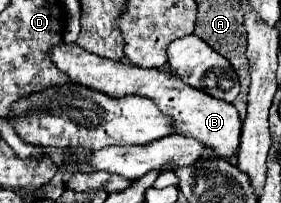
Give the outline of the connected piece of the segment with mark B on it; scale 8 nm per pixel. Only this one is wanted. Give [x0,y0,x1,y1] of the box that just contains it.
[51,43,241,155]

